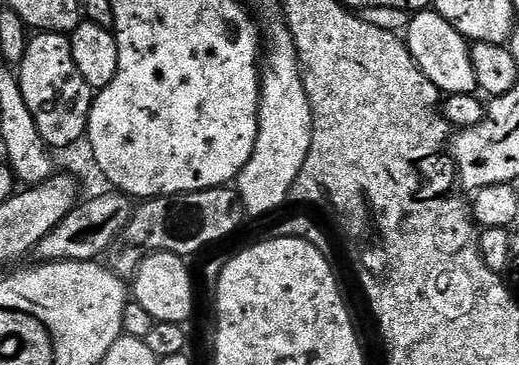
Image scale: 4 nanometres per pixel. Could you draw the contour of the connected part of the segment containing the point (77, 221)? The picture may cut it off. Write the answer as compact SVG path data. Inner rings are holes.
M110 194L99 195L96 199L84 198L58 225L45 233L45 237L36 245L34 254L40 255L43 263L89 263L98 260L117 233L125 229L133 210L132 200L128 196Z

